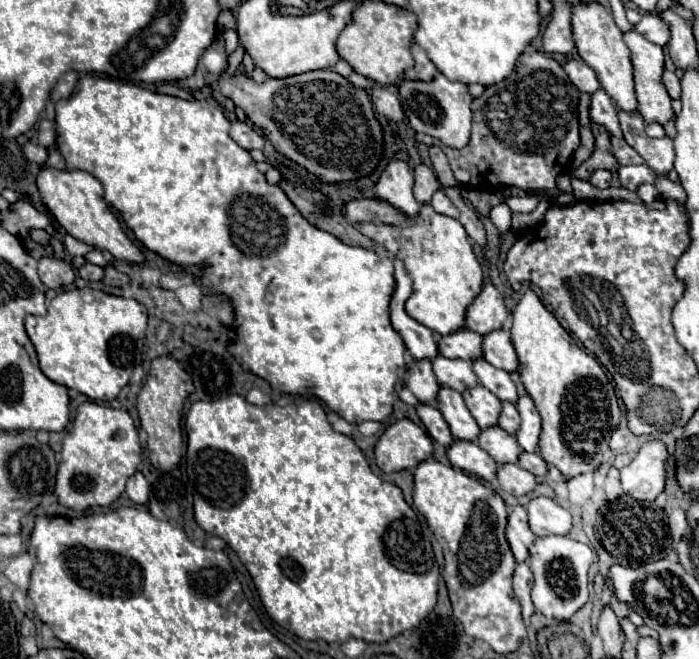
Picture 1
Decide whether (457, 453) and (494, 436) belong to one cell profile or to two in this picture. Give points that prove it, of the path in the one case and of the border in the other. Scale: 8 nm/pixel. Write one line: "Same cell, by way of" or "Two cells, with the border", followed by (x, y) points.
Two cells, with the border (477, 442), (477, 445), (479, 445), (479, 447), (481, 447), (483, 451), (486, 451), (500, 466)

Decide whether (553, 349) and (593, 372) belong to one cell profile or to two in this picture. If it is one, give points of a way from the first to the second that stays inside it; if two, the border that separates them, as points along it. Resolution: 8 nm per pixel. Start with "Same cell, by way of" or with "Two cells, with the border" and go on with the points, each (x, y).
Same cell, by way of (591, 366)

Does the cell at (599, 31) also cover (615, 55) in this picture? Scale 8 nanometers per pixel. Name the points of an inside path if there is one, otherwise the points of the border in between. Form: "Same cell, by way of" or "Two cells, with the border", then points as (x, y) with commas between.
Same cell, by way of (604, 51)

